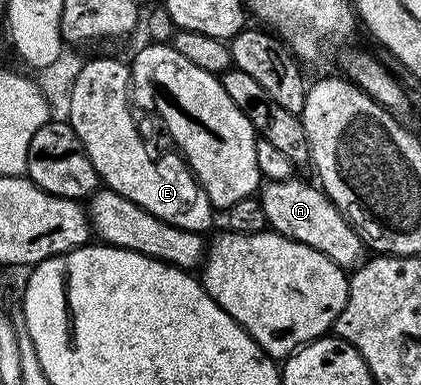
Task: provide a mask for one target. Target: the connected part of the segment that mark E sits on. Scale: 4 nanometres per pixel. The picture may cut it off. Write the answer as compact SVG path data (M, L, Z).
M94 58L86 62L78 70L74 83L70 86L70 127L76 132L84 152L88 152L88 160L92 160L92 168L96 168L101 185L107 190L115 190L120 196L132 200L132 204L140 204L144 212L152 212L160 220L168 224L176 224L176 228L191 230L197 234L206 232L214 222L216 208L208 200L204 188L194 179L186 159L177 152L162 154L153 158L138 126L134 123L134 114L130 111L132 87L130 85L130 68L118 58Z

